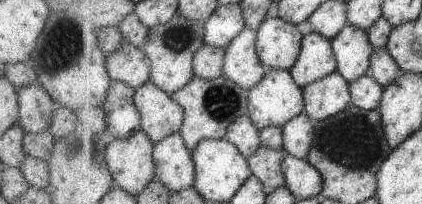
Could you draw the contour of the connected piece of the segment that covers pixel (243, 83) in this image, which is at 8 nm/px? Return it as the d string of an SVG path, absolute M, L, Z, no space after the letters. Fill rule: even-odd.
M247 28L225 49L224 75L246 90L259 85L270 71L259 57L257 41L258 32Z

